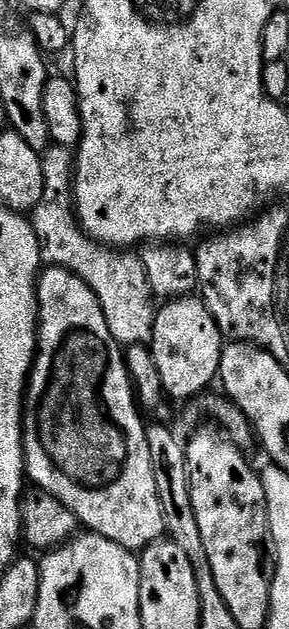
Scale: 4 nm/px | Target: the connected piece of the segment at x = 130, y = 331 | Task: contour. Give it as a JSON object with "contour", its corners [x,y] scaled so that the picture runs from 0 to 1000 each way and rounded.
{"contour":[[[176,229],[138,240],[138,246],[149,261],[149,312],[107,335],[107,351],[135,382],[145,418],[159,424],[215,423],[301,450],[356,490],[356,502],[370,502],[370,521],[384,521],[384,534],[398,534],[422,552],[512,545],[529,536],[536,469],[484,409],[460,401],[356,391],[284,366],[253,324],[256,240],[232,232]]]}

